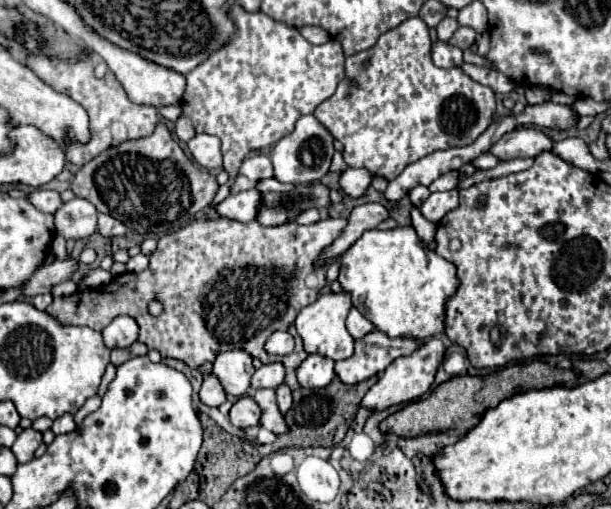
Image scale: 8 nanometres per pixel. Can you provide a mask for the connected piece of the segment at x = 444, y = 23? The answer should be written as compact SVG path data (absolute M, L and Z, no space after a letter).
M443 17L441 23L437 25L437 37L439 37L441 41L449 41L449 37L455 33L457 27L459 27L459 25L457 25L455 19L451 19L451 17Z

